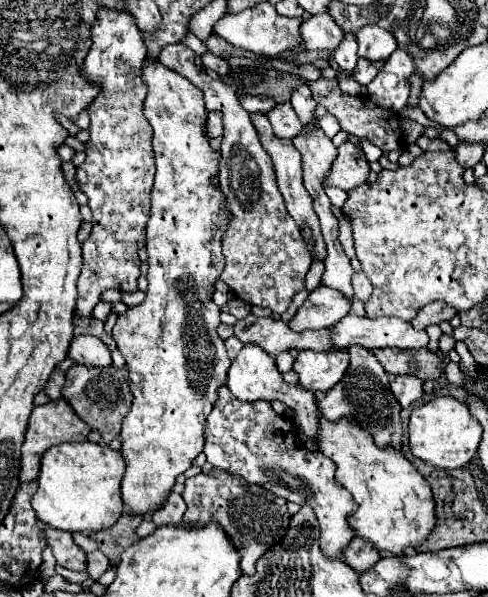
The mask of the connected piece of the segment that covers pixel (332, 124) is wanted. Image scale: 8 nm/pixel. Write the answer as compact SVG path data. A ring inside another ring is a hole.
M329 113L319 119L319 127L325 131L327 137L335 137L335 133L339 133L339 129L341 129L339 127L339 121L335 117L331 117Z

